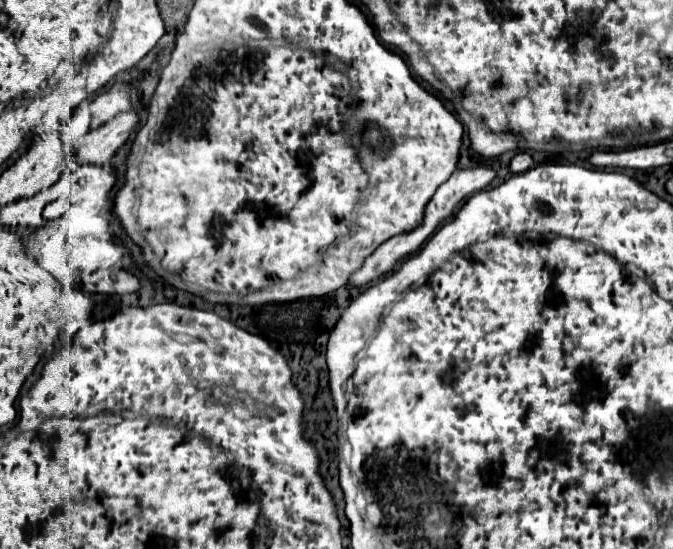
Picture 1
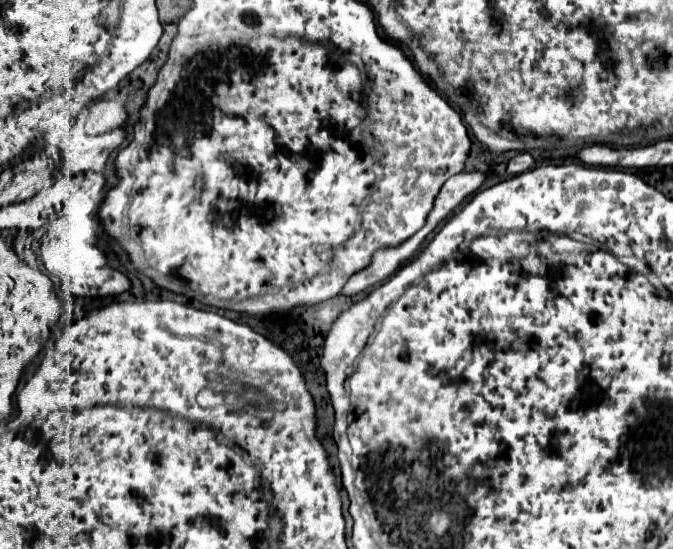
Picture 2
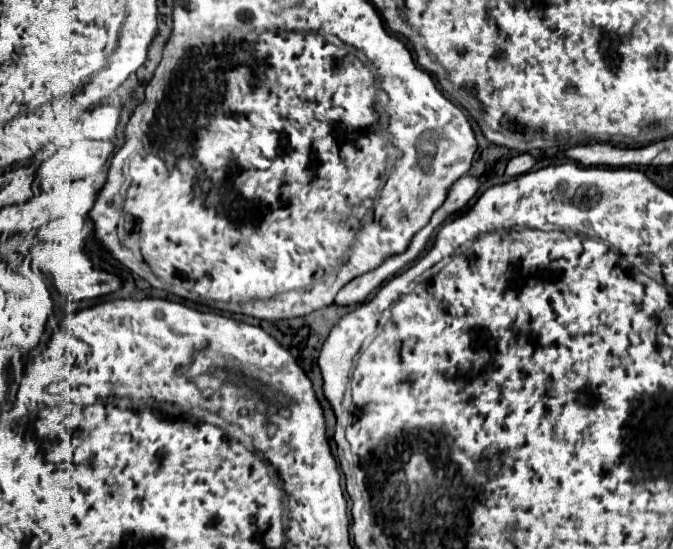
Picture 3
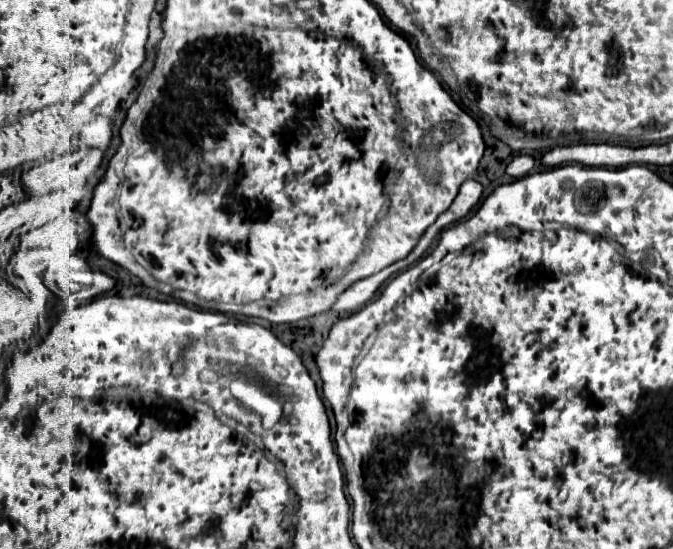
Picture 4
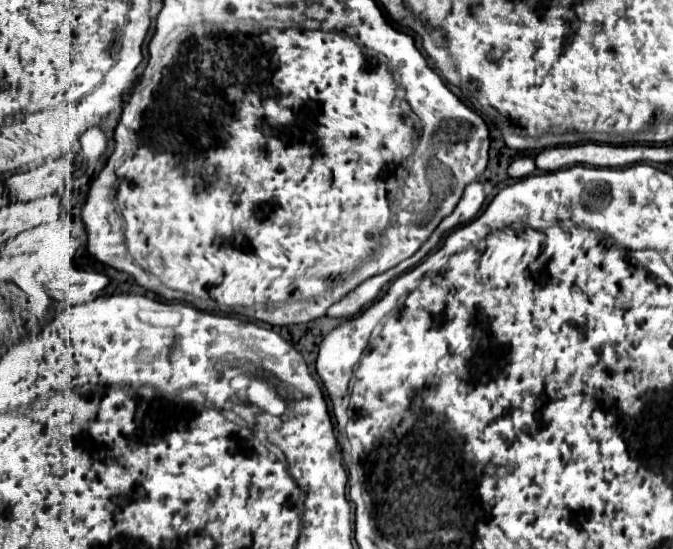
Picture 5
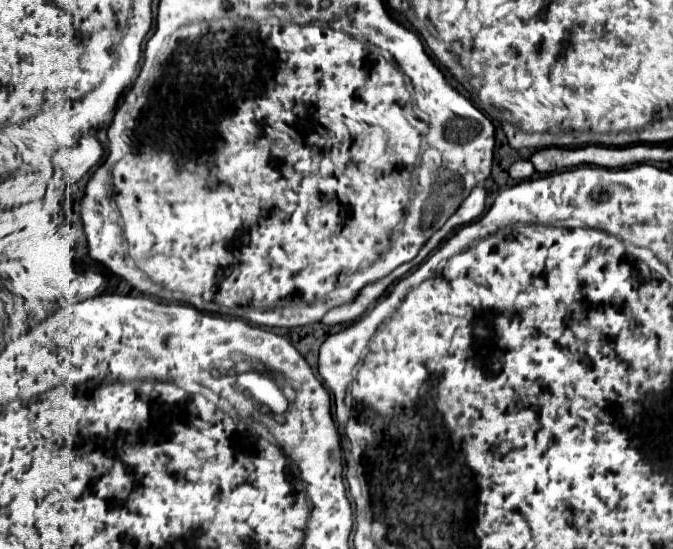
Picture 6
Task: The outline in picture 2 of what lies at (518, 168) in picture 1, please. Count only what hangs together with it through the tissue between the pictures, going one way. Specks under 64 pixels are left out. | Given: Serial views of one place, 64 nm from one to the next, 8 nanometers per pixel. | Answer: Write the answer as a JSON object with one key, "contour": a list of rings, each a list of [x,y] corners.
{"contour":[[[520,152],[520,154],[516,154],[510,162],[508,162],[508,174],[510,176],[516,176],[516,174],[522,174],[522,172],[526,172],[526,170],[530,170],[532,168],[532,156],[528,154],[528,152]]]}

